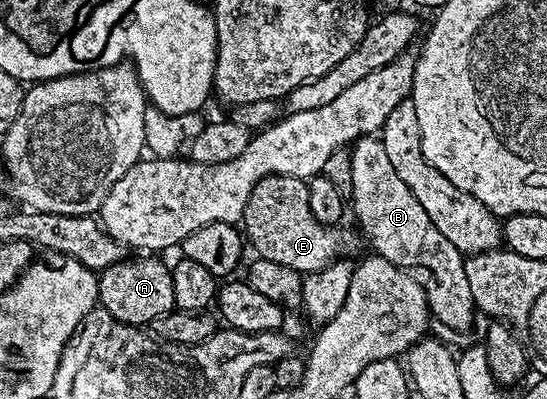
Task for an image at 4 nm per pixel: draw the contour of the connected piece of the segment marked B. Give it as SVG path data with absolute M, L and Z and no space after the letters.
M378 135L359 137L349 151L353 162L353 190L349 193L351 212L369 238L374 253L393 262L400 270L427 270L432 276L432 281L425 286L428 313L434 321L454 331L468 333L477 317L477 309L466 280L464 253L430 221L421 202L397 175L397 170L393 170L393 162L389 162Z

